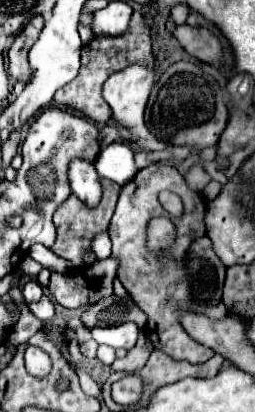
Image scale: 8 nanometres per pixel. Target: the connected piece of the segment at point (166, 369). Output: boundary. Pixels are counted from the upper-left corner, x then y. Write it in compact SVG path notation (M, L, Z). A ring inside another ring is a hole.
M152 351L148 363L142 369L138 369L136 375L144 377L144 379L154 379L154 389L158 389L160 387L158 381L162 381L162 385L166 385L166 383L180 381L184 377L214 377L218 373L222 361L224 361L224 357L214 355L206 363L192 365L188 361L174 361L162 351Z

